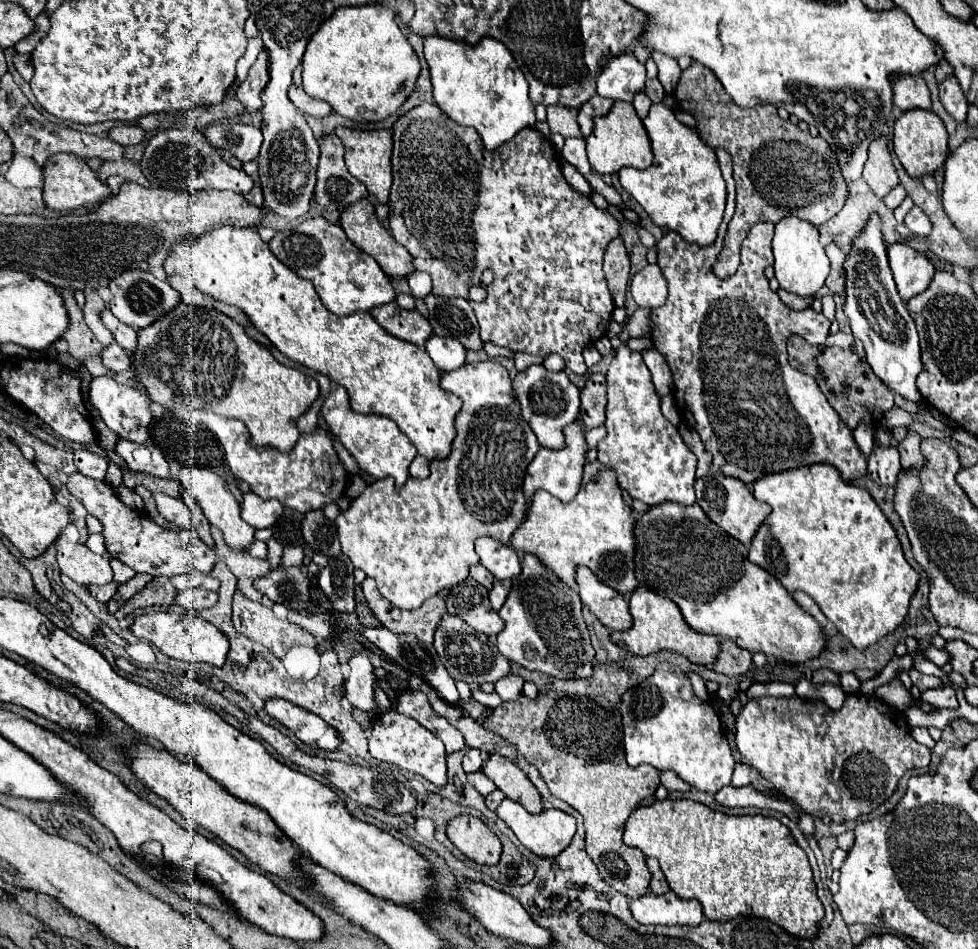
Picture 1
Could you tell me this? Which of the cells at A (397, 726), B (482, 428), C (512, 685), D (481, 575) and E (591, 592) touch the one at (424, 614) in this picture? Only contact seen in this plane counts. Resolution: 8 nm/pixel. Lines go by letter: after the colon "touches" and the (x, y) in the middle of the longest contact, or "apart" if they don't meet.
A: apart
B: touches (391, 602)
C: apart
D: apart
E: apart

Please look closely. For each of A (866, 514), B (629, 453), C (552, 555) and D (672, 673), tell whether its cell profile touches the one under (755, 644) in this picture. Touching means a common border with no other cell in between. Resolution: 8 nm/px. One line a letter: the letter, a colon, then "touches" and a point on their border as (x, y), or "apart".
A: touches (768, 572)
B: touches (672, 502)
C: touches (634, 552)
D: apart

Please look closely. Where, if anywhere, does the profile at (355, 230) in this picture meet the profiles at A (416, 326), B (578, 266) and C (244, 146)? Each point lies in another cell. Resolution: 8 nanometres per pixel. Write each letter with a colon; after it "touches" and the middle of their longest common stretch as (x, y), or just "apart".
A: apart
B: touches (401, 245)
C: apart

